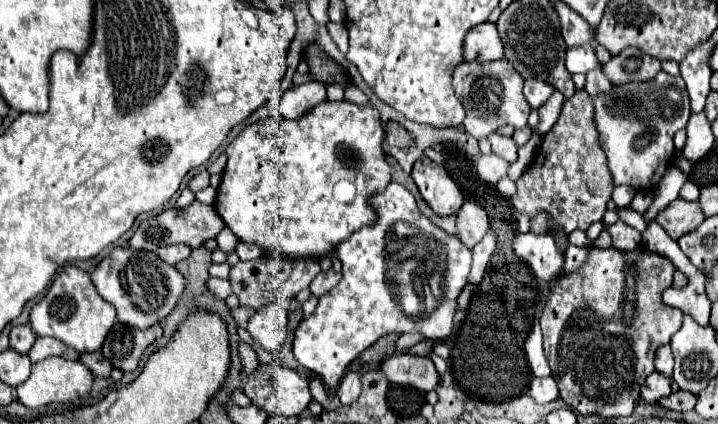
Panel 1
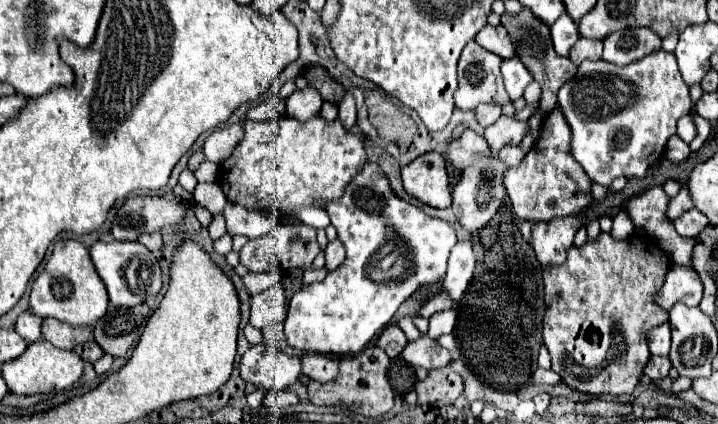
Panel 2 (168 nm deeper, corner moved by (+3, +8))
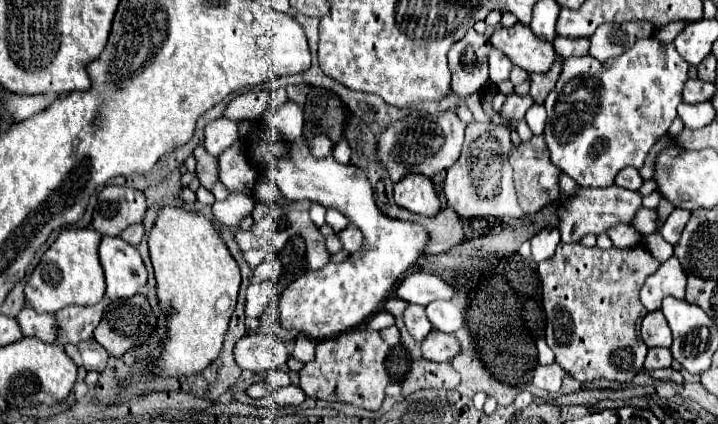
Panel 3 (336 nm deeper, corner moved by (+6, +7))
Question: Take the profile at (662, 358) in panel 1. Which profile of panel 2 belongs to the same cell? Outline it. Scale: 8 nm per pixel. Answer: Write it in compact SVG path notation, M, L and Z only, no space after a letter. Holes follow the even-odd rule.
M662 324L648 332L648 346L654 356L668 356L670 350L670 324Z

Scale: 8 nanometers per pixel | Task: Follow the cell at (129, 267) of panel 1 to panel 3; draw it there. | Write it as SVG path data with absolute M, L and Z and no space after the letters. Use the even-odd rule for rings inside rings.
M103 235L99 247L101 265L107 279L107 297L111 301L141 293L147 285L147 269L137 247L119 237Z

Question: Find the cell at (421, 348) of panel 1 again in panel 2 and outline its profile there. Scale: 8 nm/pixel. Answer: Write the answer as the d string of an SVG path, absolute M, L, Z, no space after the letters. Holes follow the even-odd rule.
M392 324L392 326L388 326L382 334L380 334L380 338L378 338L378 346L384 350L384 352L388 352L388 356L390 358L396 358L402 350L404 350L404 346L406 346L406 336L404 336L404 332L396 326L396 324Z

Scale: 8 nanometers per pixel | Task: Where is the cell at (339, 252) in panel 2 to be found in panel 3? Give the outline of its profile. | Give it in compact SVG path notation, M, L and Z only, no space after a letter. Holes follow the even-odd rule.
M349 225L349 227L343 229L339 235L341 235L343 249L347 249L349 253L355 253L355 251L361 249L361 245L363 245L363 233L359 231L357 225Z

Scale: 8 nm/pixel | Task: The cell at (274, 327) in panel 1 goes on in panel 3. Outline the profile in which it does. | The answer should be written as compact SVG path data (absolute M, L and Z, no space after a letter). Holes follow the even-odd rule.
M269 281L251 283L249 289L247 289L245 315L247 317L261 317L275 295L277 295L277 285L275 283L269 283Z

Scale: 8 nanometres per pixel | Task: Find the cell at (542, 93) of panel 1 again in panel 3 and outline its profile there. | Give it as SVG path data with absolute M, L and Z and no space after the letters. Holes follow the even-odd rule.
M491 49L489 53L489 79L497 85L505 79L509 79L509 73L511 73L511 67L513 63L499 51L499 49Z

